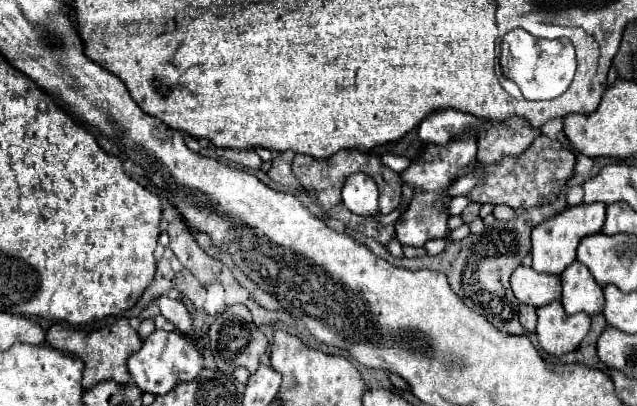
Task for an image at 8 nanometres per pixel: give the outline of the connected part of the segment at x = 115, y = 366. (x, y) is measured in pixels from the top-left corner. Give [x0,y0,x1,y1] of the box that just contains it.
[46,319,142,389]

